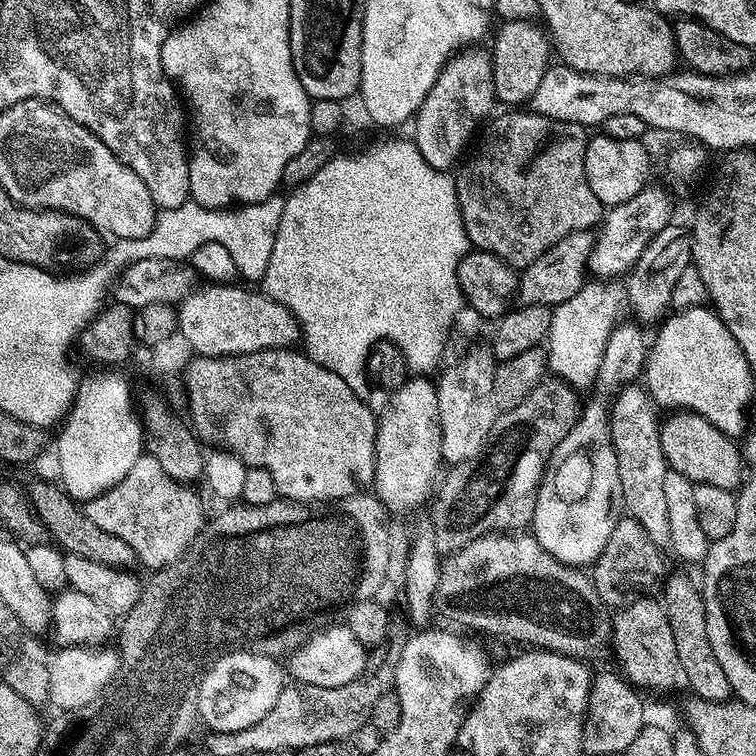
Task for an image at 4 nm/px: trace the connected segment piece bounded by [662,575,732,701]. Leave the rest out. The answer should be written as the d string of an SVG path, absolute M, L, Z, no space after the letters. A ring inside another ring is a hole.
M669 575L662 585L662 603L664 612L670 622L670 630L674 630L674 642L678 646L678 662L683 683L688 683L688 692L700 696L704 700L726 700L732 696L730 682L726 682L726 674L714 655L714 646L710 646L710 638L706 634L706 606L704 593L688 576Z

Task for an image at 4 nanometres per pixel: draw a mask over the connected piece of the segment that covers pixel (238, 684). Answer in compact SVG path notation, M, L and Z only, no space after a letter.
M225 652L208 667L204 677L200 679L198 690L199 719L212 732L237 732L246 730L246 726L254 726L258 718L265 716L278 702L278 694L286 687L286 672L279 659L260 656L256 652Z

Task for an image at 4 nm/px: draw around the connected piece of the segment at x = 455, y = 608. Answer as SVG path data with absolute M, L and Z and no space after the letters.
M493 534L491 536L483 536L460 549L451 557L452 561L445 563L440 570L440 585L436 587L437 597L465 624L468 628L473 628L476 632L489 632L492 636L505 636L508 640L521 640L524 646L535 646L537 649L546 652L557 652L563 656L569 656L575 660L585 662L593 662L592 660L600 660L613 647L612 641L612 625L613 617L610 615L609 605L602 602L602 598L598 594L598 590L592 584L592 577L587 571L574 568L570 564L563 564L558 558L554 558L554 554L550 554L546 550L542 550L542 546L537 542L536 537L531 534Z

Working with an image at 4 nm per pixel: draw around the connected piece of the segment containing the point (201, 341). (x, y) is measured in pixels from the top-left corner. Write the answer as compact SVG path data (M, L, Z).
M209 283L204 287L208 288L194 290L178 305L179 335L184 335L195 355L245 356L267 348L290 348L301 339L292 311L265 296L263 291L251 292L248 286L236 288L235 283Z

